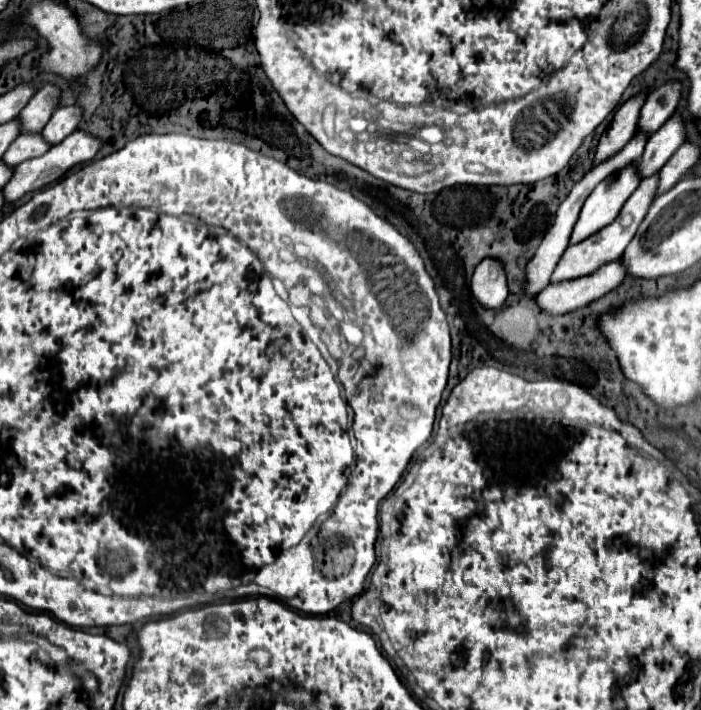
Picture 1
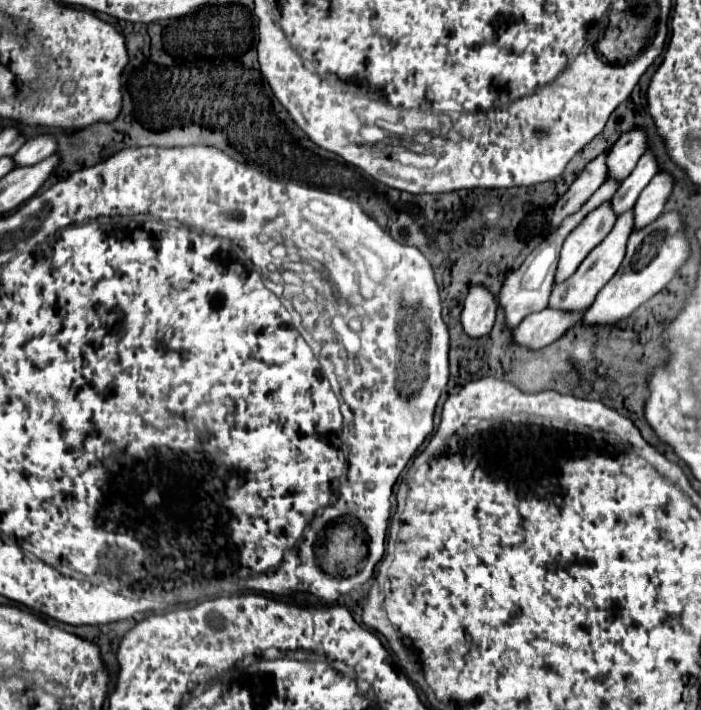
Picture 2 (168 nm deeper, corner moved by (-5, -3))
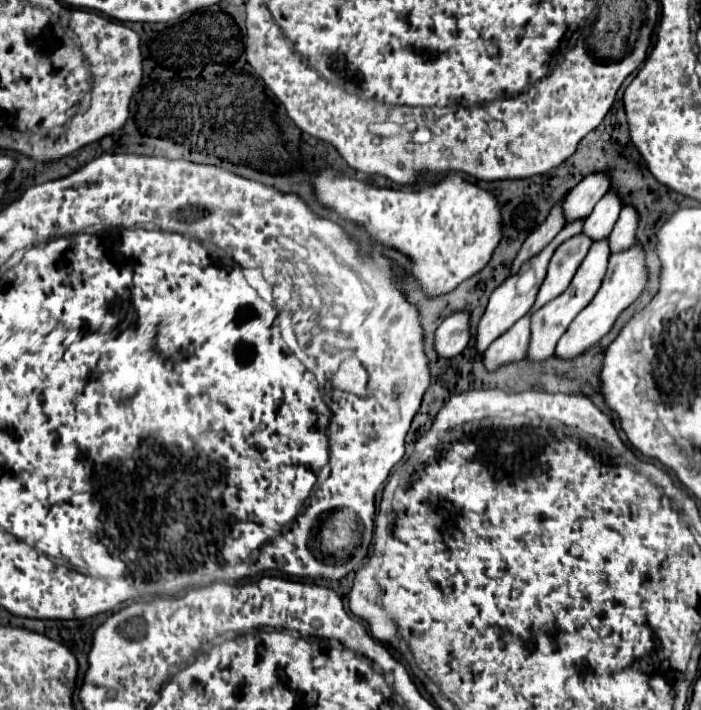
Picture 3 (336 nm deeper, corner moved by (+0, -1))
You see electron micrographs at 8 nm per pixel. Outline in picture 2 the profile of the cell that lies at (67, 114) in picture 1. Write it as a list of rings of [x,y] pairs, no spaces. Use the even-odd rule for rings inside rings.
[[[40,133],[20,147],[20,151],[14,155],[14,161],[18,167],[34,165],[34,163],[50,157],[52,153],[56,153],[56,149],[58,149],[56,137],[52,133]]]

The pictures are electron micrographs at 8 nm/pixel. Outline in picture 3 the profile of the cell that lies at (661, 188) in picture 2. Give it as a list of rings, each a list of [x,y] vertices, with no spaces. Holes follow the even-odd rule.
[[[623,207],[609,239],[611,253],[621,253],[635,243],[635,229],[637,229],[637,211],[633,207]]]

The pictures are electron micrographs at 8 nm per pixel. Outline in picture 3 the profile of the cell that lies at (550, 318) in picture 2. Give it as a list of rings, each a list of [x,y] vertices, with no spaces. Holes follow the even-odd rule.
[[[529,315],[521,317],[507,333],[497,337],[483,353],[483,365],[487,371],[497,371],[503,365],[517,363],[525,357],[529,345]]]

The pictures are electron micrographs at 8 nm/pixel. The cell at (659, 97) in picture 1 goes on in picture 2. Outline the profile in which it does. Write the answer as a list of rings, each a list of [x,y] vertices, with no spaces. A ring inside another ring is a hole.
[[[636,127],[634,131],[626,131],[620,135],[620,139],[612,145],[608,155],[608,177],[614,179],[626,179],[632,169],[636,167],[638,159],[648,149],[648,131],[644,127]]]

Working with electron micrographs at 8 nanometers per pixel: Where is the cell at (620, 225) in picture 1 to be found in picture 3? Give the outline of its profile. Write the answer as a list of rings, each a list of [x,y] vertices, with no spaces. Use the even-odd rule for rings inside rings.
[[[607,239],[593,243],[591,249],[589,249],[589,253],[587,253],[587,257],[581,263],[581,267],[577,269],[577,273],[575,273],[569,289],[563,295],[559,295],[557,299],[549,301],[543,309],[539,309],[537,313],[531,315],[531,339],[529,339],[529,349],[527,349],[527,357],[525,357],[527,361],[531,361],[531,363],[543,363],[545,359],[549,359],[553,355],[555,345],[557,345],[559,337],[567,331],[569,323],[595,297],[595,293],[597,293],[597,289],[599,289],[599,285],[603,281],[603,275],[607,271],[607,263],[609,263],[609,245],[607,245]]]

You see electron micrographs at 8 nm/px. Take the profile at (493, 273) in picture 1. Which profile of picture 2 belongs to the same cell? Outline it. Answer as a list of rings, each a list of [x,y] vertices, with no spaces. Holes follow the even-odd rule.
[[[474,285],[466,295],[464,311],[460,317],[464,331],[474,339],[488,335],[496,321],[496,309],[496,295],[492,295],[484,285]]]

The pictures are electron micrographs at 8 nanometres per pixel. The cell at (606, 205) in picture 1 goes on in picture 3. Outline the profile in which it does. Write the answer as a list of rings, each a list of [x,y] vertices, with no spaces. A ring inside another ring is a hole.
[[[575,235],[555,251],[555,255],[549,263],[547,277],[545,277],[545,281],[537,293],[537,299],[535,299],[531,313],[541,309],[543,305],[547,305],[551,299],[559,297],[569,287],[569,283],[571,283],[577,267],[581,265],[581,261],[585,259],[589,247],[591,247],[589,237]]]

